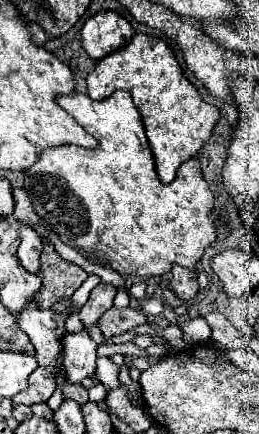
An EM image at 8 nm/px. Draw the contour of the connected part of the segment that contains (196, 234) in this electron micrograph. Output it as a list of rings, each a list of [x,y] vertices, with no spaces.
[[[74,91],[74,93],[70,93],[70,95],[58,95],[56,103],[58,103],[66,113],[70,113],[70,115],[86,129],[86,133],[90,133],[94,139],[98,139],[98,147],[94,147],[94,149],[84,149],[84,147],[78,147],[78,145],[62,145],[62,147],[46,147],[46,149],[42,149],[42,153],[38,155],[38,161],[36,161],[30,169],[24,171],[24,189],[26,189],[26,193],[28,193],[30,201],[32,201],[34,211],[36,211],[40,217],[44,217],[44,223],[46,223],[54,233],[58,233],[58,235],[62,237],[62,241],[66,241],[68,245],[72,245],[72,247],[74,247],[76,251],[80,251],[86,259],[96,261],[96,263],[100,263],[100,265],[106,265],[106,267],[118,271],[120,275],[130,275],[130,273],[132,273],[132,275],[140,275],[140,277],[144,277],[144,275],[164,275],[164,273],[170,271],[170,267],[172,267],[174,263],[184,265],[184,267],[188,267],[188,269],[194,269],[196,263],[198,263],[198,259],[202,257],[204,249],[216,239],[216,231],[214,231],[214,225],[212,225],[210,215],[208,215],[210,209],[212,209],[212,199],[214,199],[214,197],[212,197],[212,191],[210,191],[208,183],[206,183],[204,177],[202,177],[200,161],[198,161],[196,157],[188,159],[184,165],[180,165],[180,169],[178,169],[178,173],[176,173],[176,179],[174,179],[170,185],[162,185],[160,179],[158,179],[158,175],[156,175],[156,171],[154,171],[154,157],[152,157],[152,151],[150,151],[148,141],[146,141],[146,135],[144,135],[142,117],[140,117],[138,109],[134,107],[132,97],[130,97],[128,91],[114,91],[114,95],[110,95],[110,97],[102,99],[102,101],[94,101],[94,99],[90,99],[86,93],[76,93],[76,91]]]

